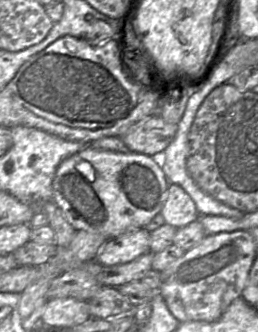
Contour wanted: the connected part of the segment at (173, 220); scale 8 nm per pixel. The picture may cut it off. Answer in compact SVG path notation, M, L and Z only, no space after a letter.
M169 184L160 214L166 224L177 229L199 220L199 213L194 201L177 184Z

